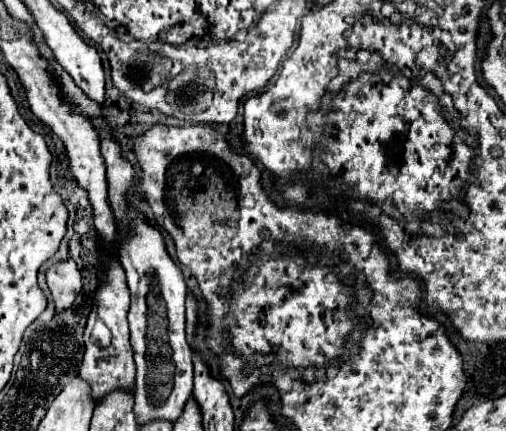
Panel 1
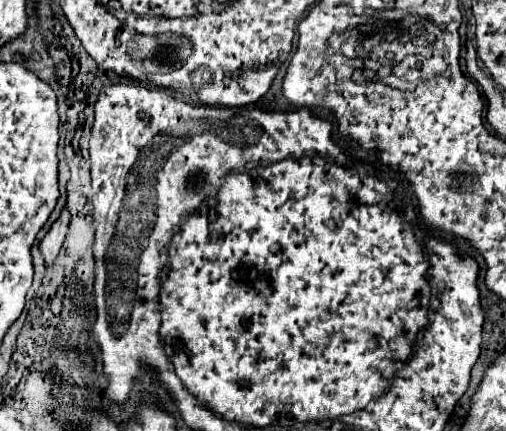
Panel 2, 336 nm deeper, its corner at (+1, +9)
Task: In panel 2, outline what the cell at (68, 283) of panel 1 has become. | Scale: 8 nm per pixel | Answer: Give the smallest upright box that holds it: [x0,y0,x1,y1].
[39,207,71,265]

